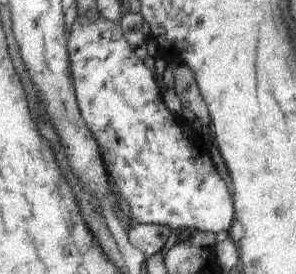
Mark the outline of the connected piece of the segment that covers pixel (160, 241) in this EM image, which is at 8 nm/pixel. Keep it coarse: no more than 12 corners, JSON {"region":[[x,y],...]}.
{"region":[[134,223],[129,241],[147,258],[162,250],[171,228]]}

